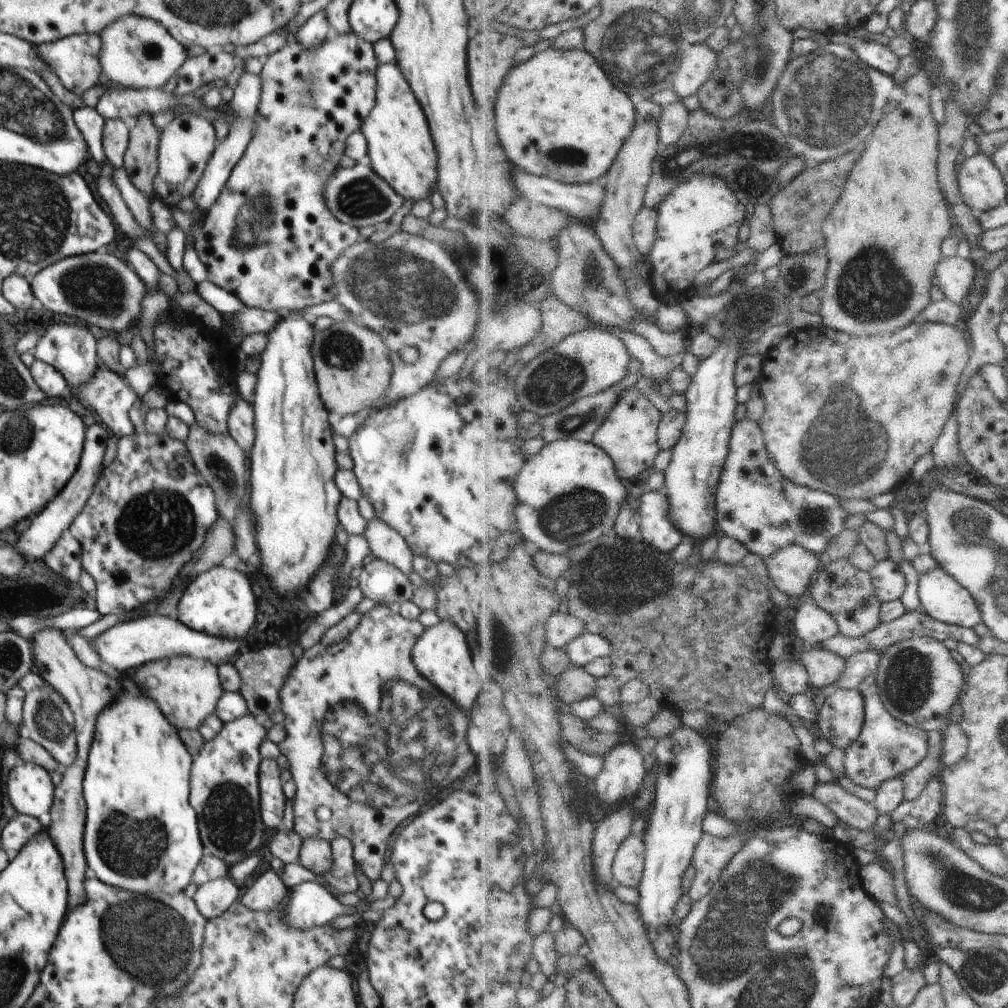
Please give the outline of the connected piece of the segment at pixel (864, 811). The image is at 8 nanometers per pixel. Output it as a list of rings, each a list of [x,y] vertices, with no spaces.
[[[836,780],[820,783],[813,796],[857,832],[870,832],[878,824],[881,812],[875,803],[842,788]]]

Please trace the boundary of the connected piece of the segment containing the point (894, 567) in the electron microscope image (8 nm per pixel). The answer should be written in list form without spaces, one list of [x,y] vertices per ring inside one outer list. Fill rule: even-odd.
[[[894,560],[879,562],[872,570],[876,592],[880,600],[889,603],[898,600],[906,592],[906,574]]]

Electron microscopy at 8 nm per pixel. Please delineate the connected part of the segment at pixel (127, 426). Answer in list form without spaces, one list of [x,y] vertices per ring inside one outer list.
[[[100,365],[98,370],[96,370],[96,374],[88,382],[84,382],[82,386],[78,386],[78,390],[72,390],[70,394],[74,394],[78,402],[88,407],[95,414],[97,420],[112,435],[122,438],[122,436],[132,436],[132,434],[137,432],[134,424],[132,424],[132,420],[130,420],[129,412],[138,397],[134,389],[132,389],[126,379],[122,378],[120,374],[114,374],[108,368]]]

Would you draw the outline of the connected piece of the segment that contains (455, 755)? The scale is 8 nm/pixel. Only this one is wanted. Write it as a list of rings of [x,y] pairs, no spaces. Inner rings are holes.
[[[376,606],[362,615],[360,624],[356,626],[356,630],[350,632],[348,638],[327,648],[318,644],[313,649],[306,649],[298,669],[292,670],[284,688],[280,690],[280,710],[284,714],[286,738],[277,745],[290,762],[292,780],[296,784],[296,796],[292,802],[294,831],[303,840],[320,838],[331,843],[340,836],[352,840],[354,860],[371,883],[381,878],[385,865],[384,856],[388,852],[388,839],[392,837],[396,826],[408,816],[420,812],[420,804],[412,801],[432,790],[444,790],[454,780],[461,780],[466,776],[471,768],[479,766],[465,739],[468,722],[471,722],[469,713],[456,706],[454,724],[448,724],[444,719],[447,707],[435,698],[429,699],[429,694],[436,694],[436,688],[414,666],[412,647],[424,634],[424,630],[426,628],[418,620],[408,620],[400,616],[395,607]],[[399,680],[404,680],[412,687],[403,703],[394,702],[386,692],[380,696],[381,687]],[[380,702],[384,711],[384,728],[392,728],[390,739],[383,729],[376,732],[375,739],[370,728],[370,714],[378,712]],[[386,742],[392,750],[384,750],[381,759],[378,752],[383,752]]]

